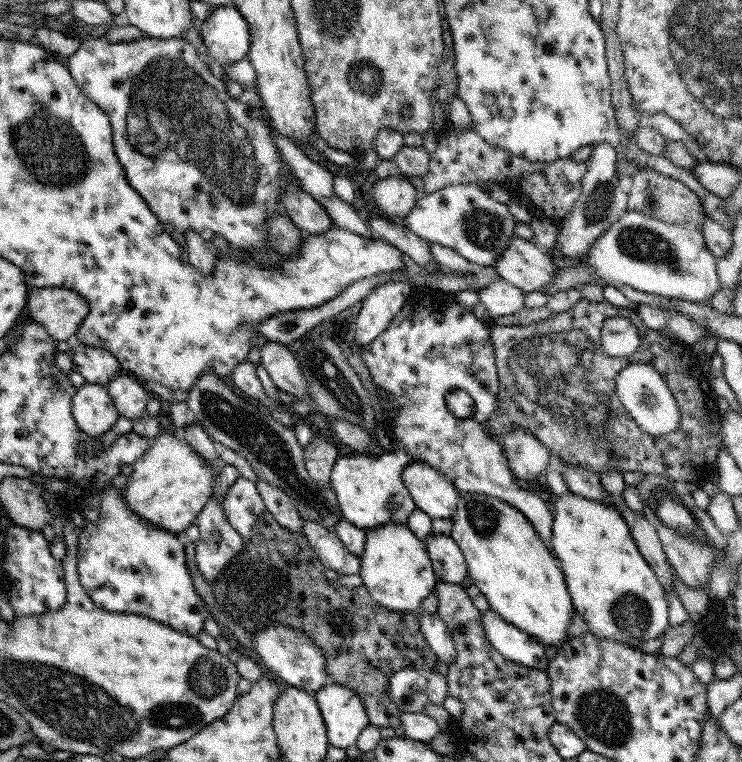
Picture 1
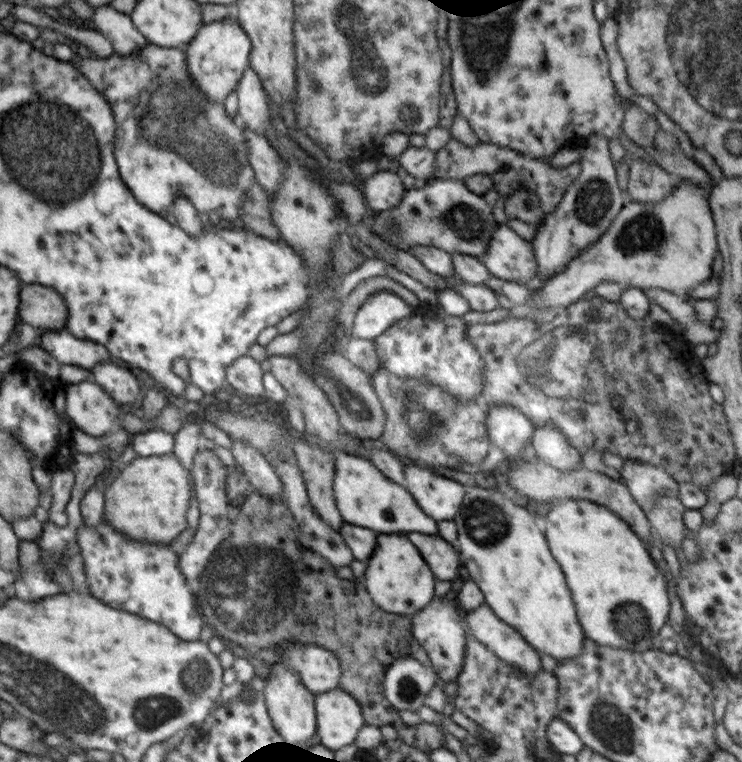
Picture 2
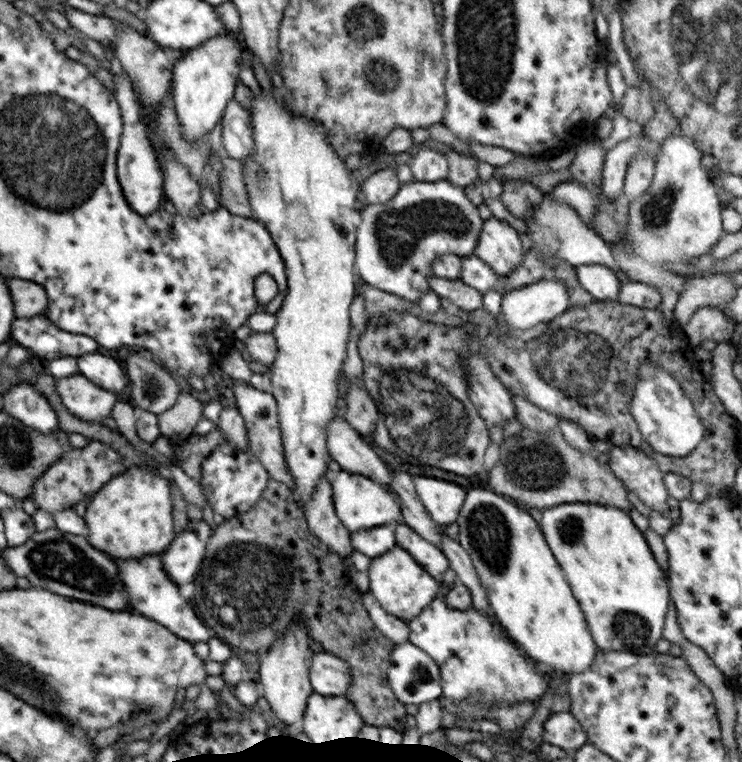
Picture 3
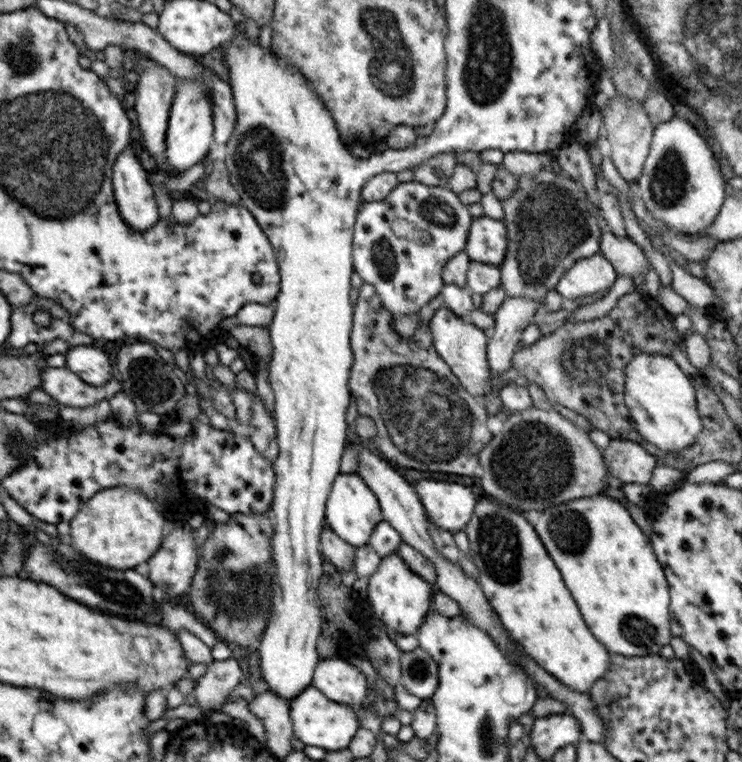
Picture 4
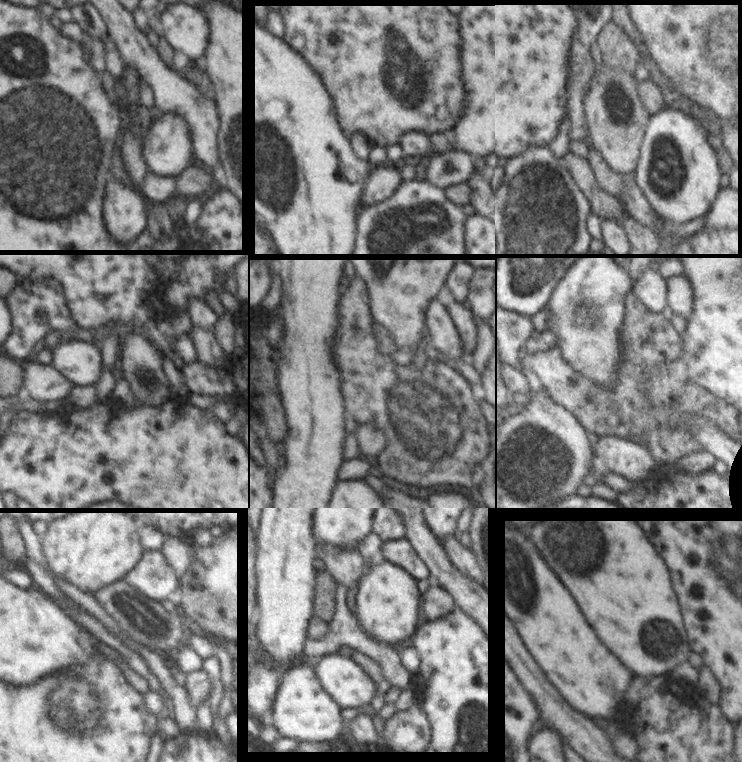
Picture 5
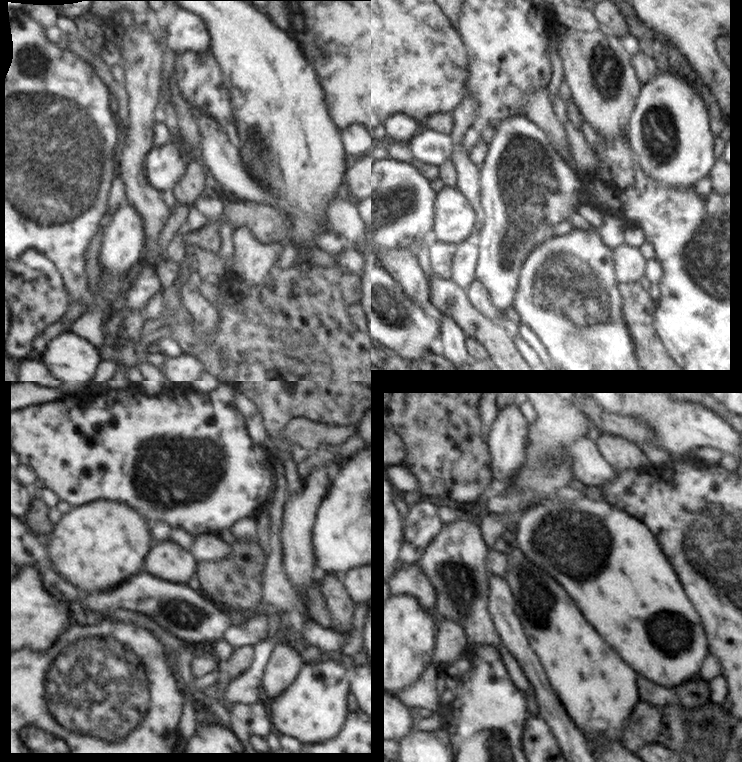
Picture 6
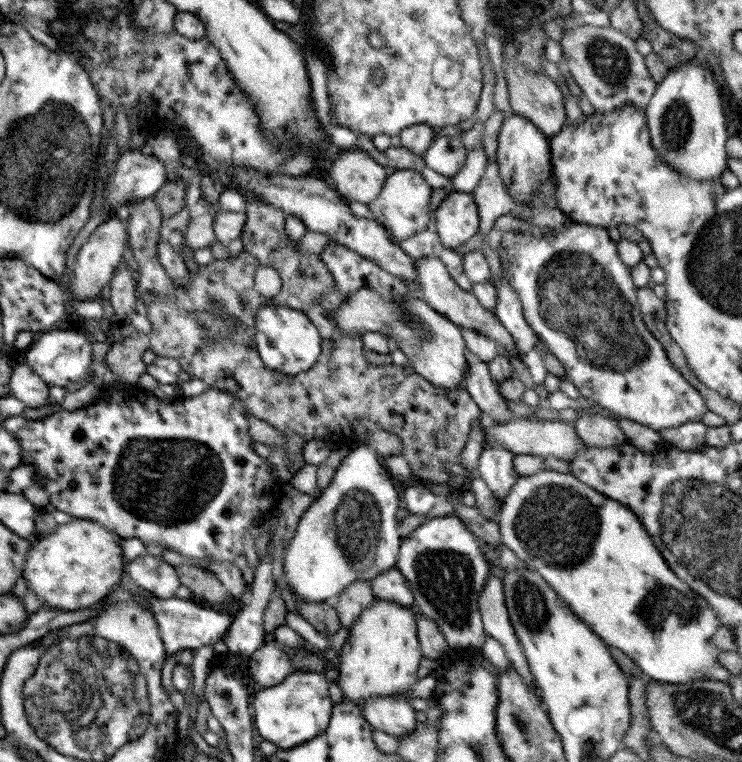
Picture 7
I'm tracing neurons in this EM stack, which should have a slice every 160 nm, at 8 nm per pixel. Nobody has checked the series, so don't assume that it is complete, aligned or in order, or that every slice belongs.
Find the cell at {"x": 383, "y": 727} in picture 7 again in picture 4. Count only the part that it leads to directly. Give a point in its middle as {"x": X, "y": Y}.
{"x": 339, "y": 680}

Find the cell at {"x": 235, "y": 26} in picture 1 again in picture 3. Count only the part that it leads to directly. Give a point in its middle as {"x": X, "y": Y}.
{"x": 204, "y": 78}

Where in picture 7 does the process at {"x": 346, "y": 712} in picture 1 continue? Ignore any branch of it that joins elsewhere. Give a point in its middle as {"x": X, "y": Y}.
{"x": 289, "y": 714}

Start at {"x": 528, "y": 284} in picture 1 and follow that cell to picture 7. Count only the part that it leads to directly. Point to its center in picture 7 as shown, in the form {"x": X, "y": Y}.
{"x": 457, "y": 218}

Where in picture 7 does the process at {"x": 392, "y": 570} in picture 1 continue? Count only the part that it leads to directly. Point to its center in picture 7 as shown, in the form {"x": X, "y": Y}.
{"x": 380, "y": 660}

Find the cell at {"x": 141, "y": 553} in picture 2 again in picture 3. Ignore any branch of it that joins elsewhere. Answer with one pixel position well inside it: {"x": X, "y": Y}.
{"x": 151, "y": 592}

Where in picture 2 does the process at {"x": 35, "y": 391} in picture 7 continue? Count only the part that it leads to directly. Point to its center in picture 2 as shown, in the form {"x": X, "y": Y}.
{"x": 91, "y": 410}

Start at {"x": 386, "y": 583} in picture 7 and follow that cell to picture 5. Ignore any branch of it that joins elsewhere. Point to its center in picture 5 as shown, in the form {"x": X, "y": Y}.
{"x": 400, "y": 551}

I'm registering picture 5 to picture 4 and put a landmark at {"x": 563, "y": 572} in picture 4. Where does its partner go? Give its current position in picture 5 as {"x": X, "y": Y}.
{"x": 573, "y": 584}

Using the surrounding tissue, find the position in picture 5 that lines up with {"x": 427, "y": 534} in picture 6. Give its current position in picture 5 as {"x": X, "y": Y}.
{"x": 407, "y": 512}

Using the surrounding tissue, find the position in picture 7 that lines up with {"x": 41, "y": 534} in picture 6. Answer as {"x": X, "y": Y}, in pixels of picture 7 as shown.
{"x": 30, "y": 543}

